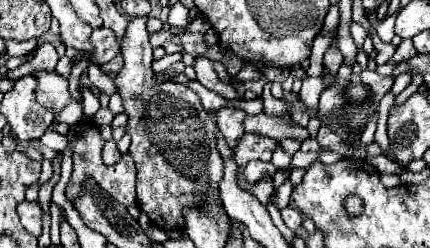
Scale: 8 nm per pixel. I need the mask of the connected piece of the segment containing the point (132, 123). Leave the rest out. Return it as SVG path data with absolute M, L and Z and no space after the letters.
M132 17L128 21L126 33L122 37L122 57L124 67L114 77L118 87L118 95L124 103L124 113L128 115L126 133L132 137L130 155L136 163L136 195L138 195L138 209L150 217L152 225L160 229L184 229L184 209L202 207L204 203L216 201L218 197L218 181L222 179L222 157L216 147L216 115L206 111L200 103L200 97L182 83L156 83L152 63L152 47L148 43L148 17Z

